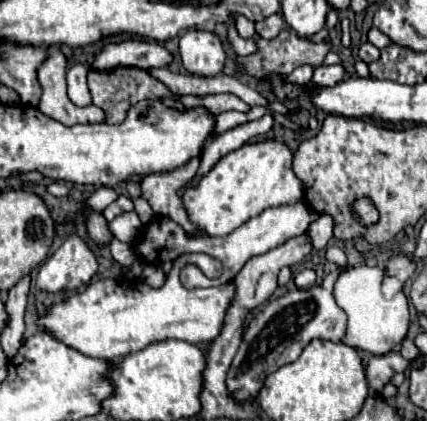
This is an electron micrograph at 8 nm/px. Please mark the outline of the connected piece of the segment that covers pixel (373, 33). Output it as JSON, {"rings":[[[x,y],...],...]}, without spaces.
{"rings":[[[370,28],[368,30],[368,40],[376,46],[376,48],[384,48],[390,44],[390,38],[386,34],[382,34],[378,28]]]}

